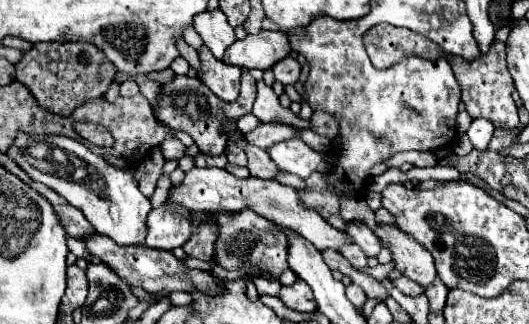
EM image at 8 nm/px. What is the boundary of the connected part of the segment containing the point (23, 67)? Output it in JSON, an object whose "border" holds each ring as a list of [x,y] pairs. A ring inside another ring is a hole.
{"border":[[[36,43],[16,63],[16,81],[28,87],[40,107],[56,115],[70,115],[82,103],[104,97],[114,75],[116,67],[90,43]]]}

